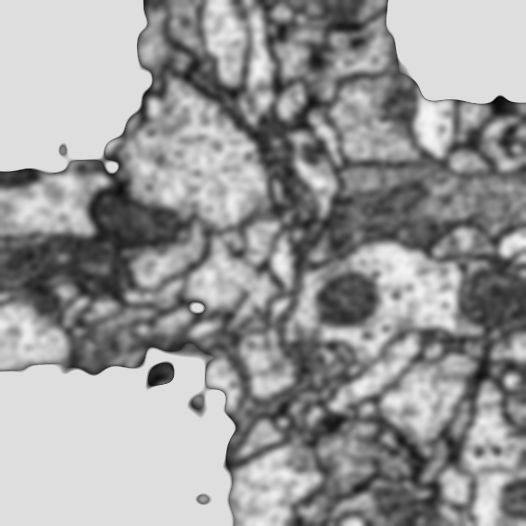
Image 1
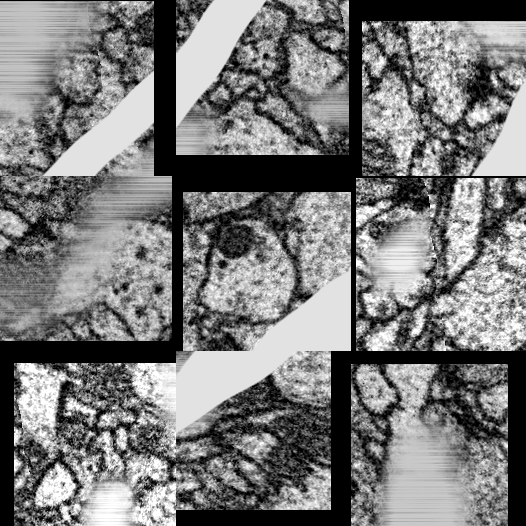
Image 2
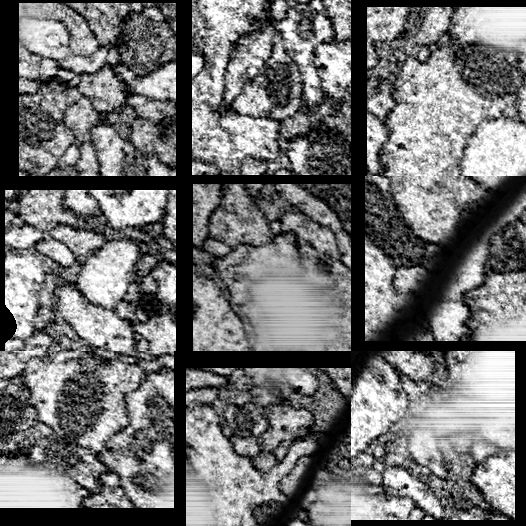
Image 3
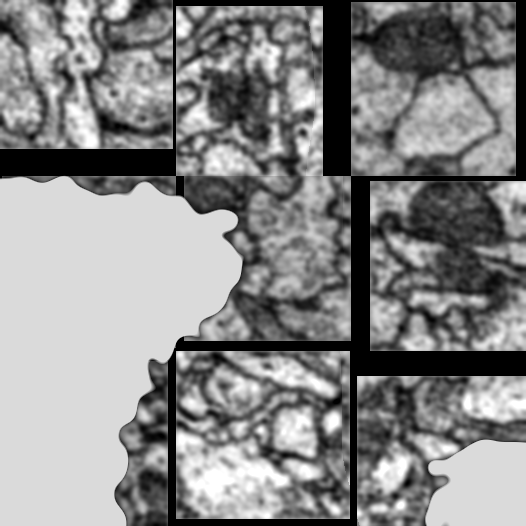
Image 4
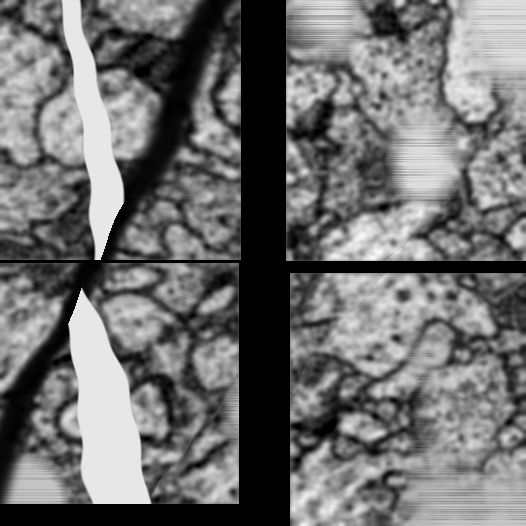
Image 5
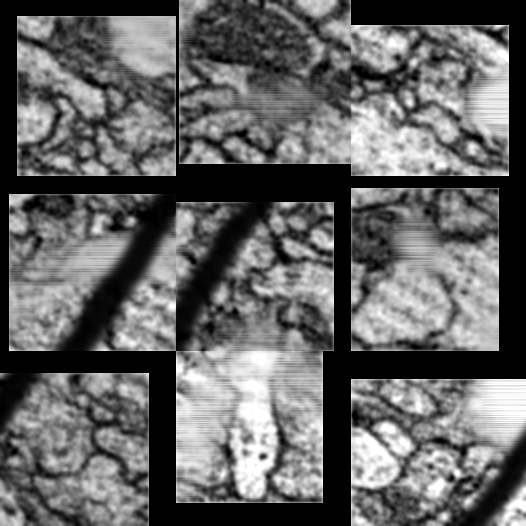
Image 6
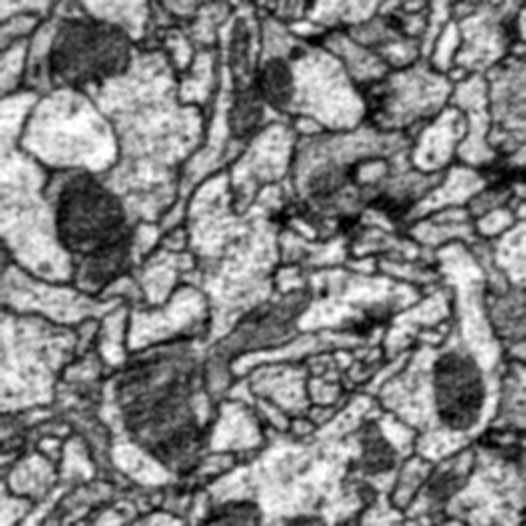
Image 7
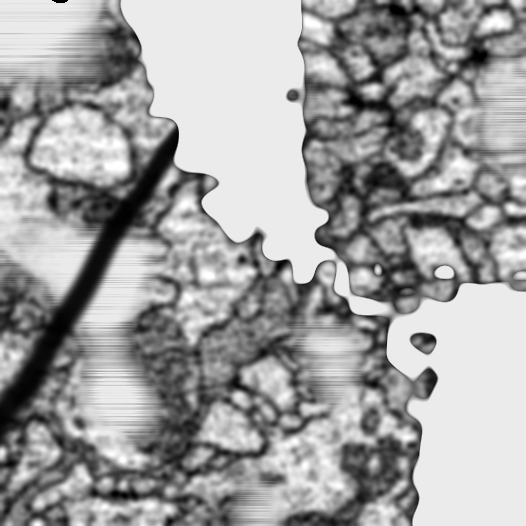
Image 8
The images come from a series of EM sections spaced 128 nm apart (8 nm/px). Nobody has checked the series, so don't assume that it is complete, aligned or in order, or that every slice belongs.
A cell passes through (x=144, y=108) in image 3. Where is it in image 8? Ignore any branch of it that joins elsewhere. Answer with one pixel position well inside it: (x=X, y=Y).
(x=372, y=91)

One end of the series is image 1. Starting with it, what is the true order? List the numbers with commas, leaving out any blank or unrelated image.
1, 2, 5, 6, 4, 7, 8, 3

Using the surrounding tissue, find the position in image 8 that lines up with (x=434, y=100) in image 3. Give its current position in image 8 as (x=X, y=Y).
(x=143, y=91)

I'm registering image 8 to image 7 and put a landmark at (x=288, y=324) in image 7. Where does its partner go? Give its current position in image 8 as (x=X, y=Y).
(x=279, y=318)

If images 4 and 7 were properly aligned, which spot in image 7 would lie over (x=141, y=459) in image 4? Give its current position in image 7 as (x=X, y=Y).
(x=378, y=434)

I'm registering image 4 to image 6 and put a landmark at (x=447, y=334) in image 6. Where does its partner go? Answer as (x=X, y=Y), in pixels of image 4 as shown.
(x=482, y=145)

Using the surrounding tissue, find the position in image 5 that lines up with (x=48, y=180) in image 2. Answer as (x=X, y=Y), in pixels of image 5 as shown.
(x=478, y=189)

